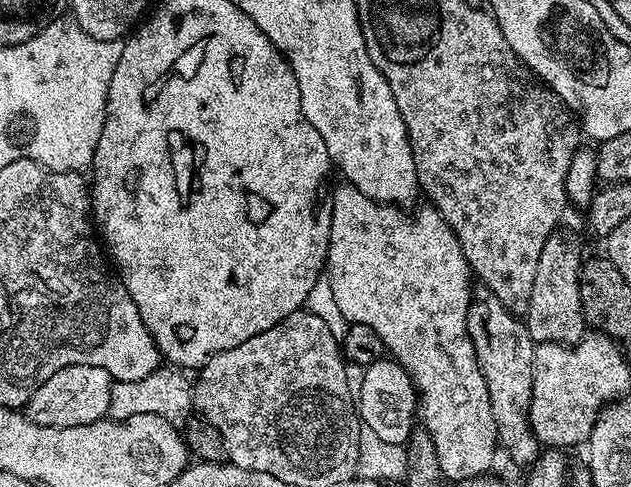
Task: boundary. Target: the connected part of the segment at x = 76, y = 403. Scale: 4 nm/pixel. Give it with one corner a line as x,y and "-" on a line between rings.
65,366
65,370
57,370
53,378
37,386
25,405
25,415
37,426
68,428
92,424
108,415
112,383
113,378
101,366

